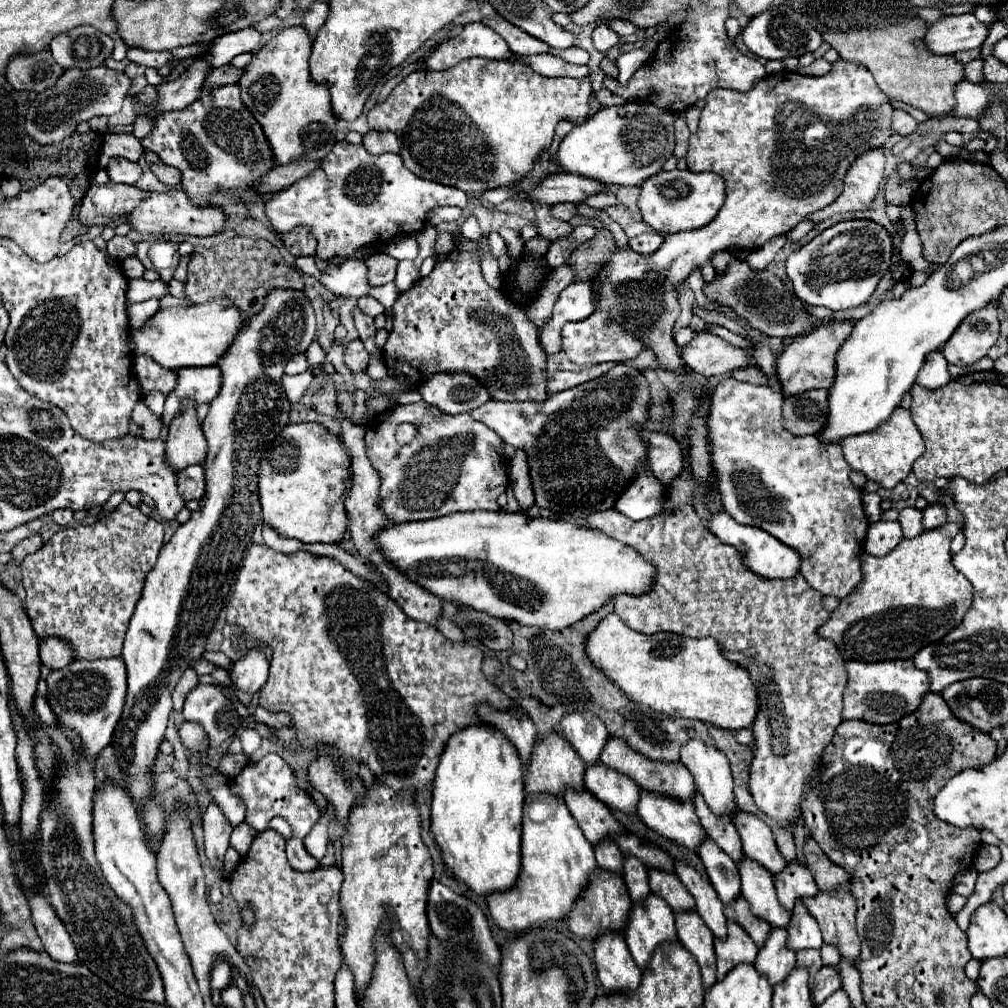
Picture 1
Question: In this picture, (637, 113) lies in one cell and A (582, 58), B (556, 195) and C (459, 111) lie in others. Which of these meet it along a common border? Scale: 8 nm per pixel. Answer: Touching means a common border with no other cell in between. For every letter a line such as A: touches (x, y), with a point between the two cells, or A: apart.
A: apart
B: touches (585, 176)
C: touches (583, 122)

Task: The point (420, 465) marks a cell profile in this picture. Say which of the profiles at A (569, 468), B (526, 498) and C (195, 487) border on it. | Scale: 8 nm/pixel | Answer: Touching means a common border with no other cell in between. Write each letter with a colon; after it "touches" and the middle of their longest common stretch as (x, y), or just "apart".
A: touches (488, 426)
B: touches (507, 473)
C: apart

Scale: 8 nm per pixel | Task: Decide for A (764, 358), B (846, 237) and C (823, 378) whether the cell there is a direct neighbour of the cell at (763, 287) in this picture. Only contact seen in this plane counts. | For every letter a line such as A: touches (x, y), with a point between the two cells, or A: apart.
A: touches (761, 332)
B: touches (795, 292)
C: touches (801, 335)

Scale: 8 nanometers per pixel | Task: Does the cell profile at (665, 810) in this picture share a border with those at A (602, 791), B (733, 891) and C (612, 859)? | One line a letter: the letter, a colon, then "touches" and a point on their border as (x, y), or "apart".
A: touches (638, 800)
B: touches (701, 844)
C: apart

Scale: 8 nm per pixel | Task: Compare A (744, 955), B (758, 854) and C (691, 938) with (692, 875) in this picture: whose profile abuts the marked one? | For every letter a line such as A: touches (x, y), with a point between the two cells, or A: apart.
A: touches (726, 932)
B: apart
C: touches (704, 923)

